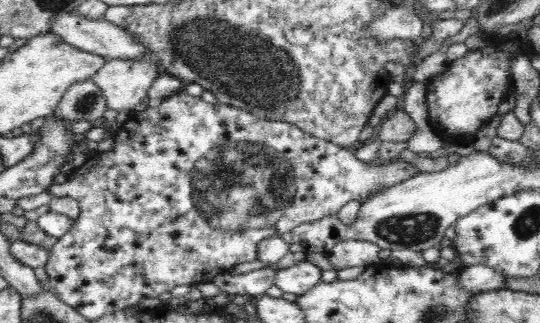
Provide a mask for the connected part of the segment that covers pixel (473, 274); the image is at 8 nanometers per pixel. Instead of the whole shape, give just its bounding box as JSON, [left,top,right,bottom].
[459,265,507,294]

